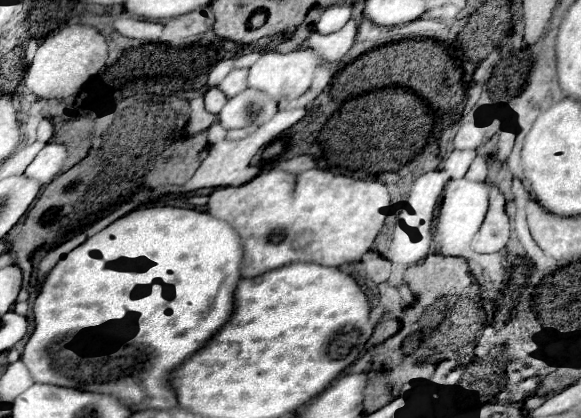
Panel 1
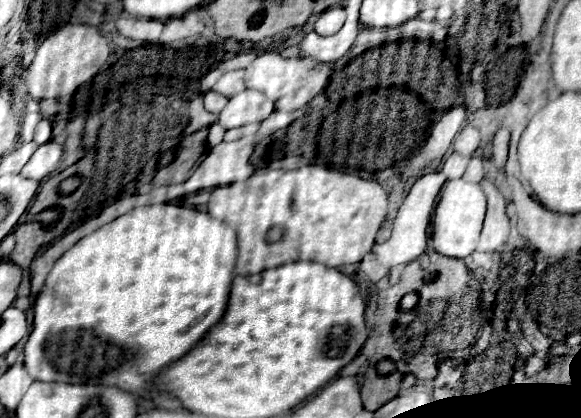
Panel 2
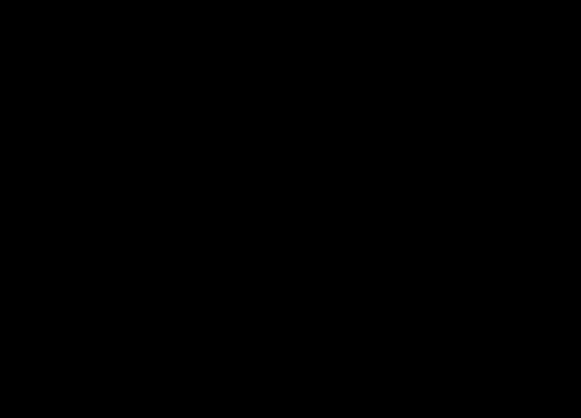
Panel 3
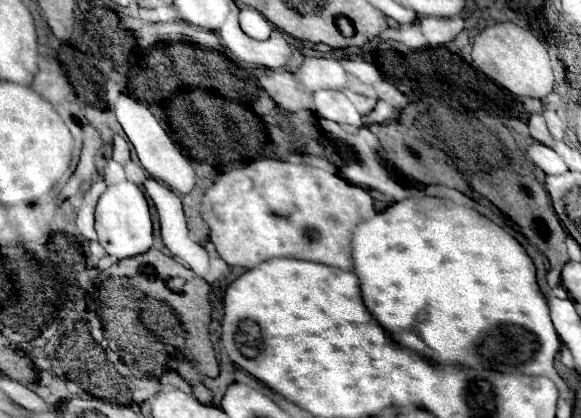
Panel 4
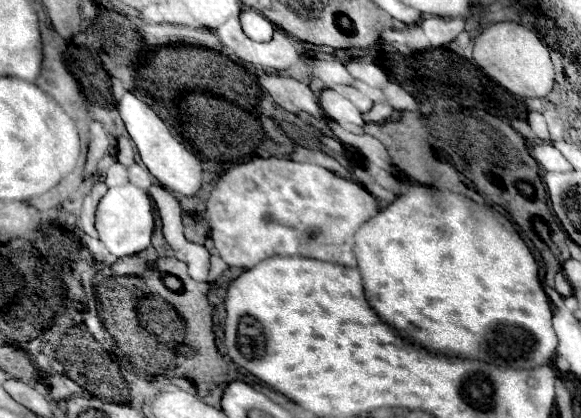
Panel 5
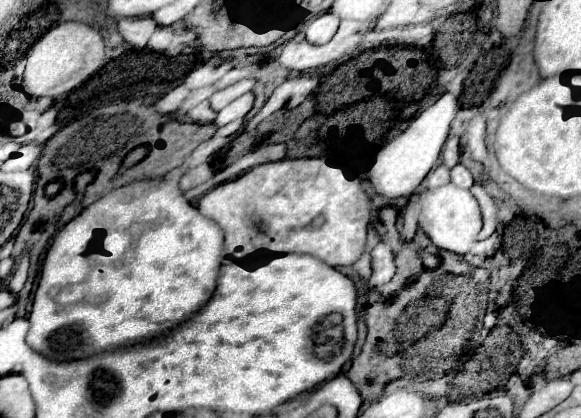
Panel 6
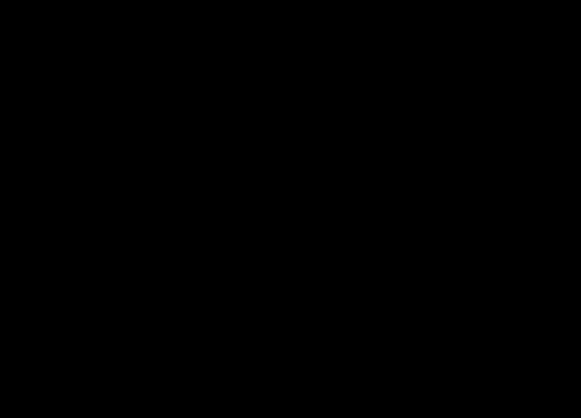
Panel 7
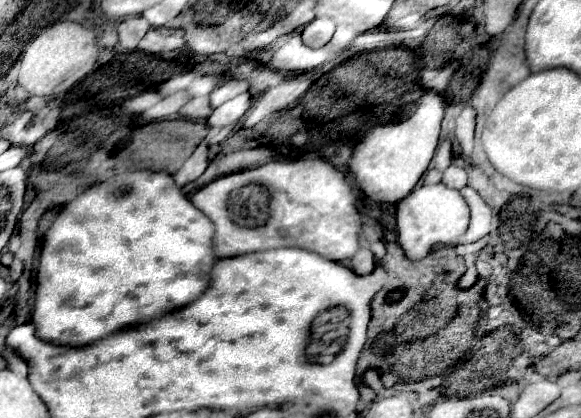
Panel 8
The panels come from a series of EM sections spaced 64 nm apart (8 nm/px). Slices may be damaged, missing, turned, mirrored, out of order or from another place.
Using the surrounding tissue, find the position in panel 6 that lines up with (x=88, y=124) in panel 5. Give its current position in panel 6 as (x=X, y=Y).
(x=492, y=124)

